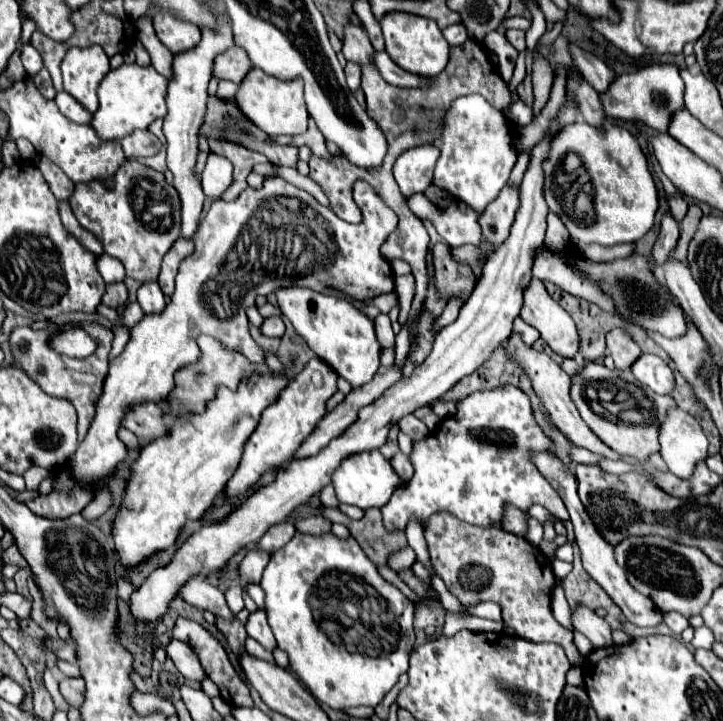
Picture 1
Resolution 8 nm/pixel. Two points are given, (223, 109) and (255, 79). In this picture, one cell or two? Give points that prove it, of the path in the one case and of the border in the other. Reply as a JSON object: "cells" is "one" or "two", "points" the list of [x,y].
{"cells":"two","points":[[234,96],[235,103],[240,107],[241,113],[244,113],[245,117],[248,117],[249,121],[253,122],[253,125],[261,129]]}

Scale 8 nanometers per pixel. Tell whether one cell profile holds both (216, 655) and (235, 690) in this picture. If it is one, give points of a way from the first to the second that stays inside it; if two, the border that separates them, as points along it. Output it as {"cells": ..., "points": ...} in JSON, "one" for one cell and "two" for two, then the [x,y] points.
{"cells":"one","points":[[221,678]]}

